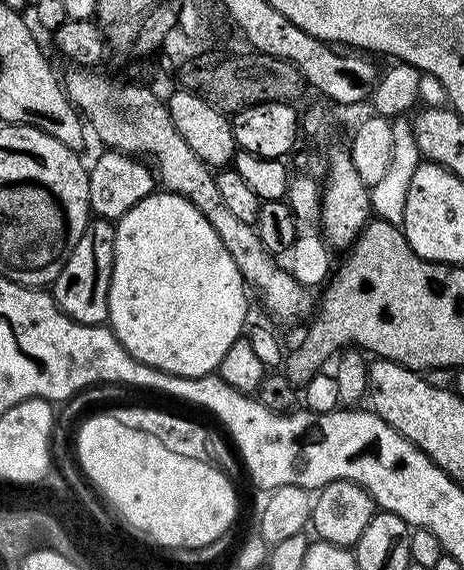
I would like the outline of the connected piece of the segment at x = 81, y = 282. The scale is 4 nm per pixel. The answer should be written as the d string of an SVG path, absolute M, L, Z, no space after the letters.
M91 217L87 220L81 241L69 253L61 273L55 278L55 303L65 314L78 323L98 327L108 322L109 285L113 277L115 260L115 223L109 219Z

